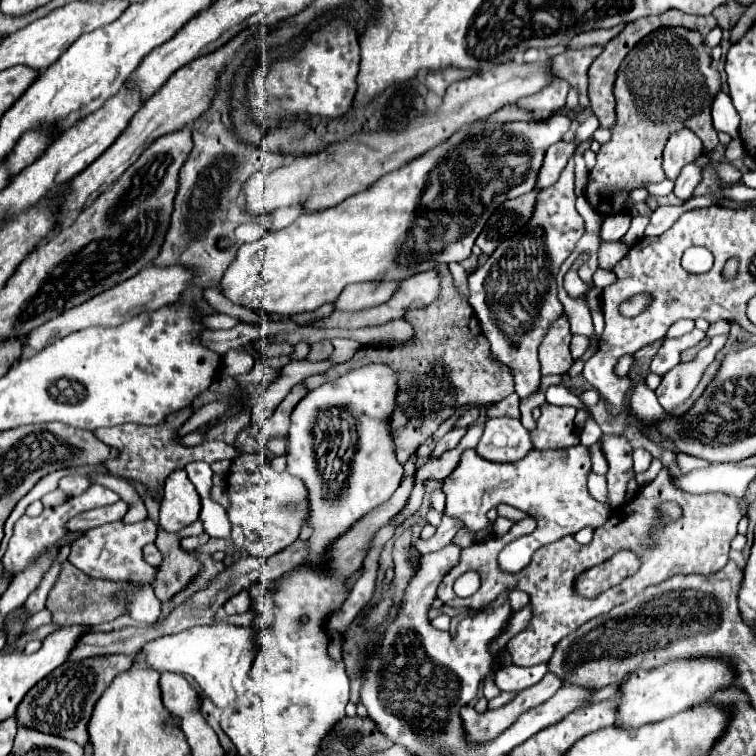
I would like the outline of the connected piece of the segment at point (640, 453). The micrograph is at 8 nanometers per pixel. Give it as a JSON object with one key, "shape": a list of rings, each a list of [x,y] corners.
{"shape":[[[635,449],[632,452],[633,457],[633,469],[636,473],[642,473],[648,469],[650,461],[652,461],[652,455],[646,451],[646,449]]]}

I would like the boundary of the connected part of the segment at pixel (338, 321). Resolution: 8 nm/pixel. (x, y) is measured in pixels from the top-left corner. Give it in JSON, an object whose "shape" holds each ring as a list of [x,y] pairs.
{"shape":[[[436,269],[432,271],[424,271],[422,275],[414,275],[410,279],[404,279],[398,287],[398,291],[392,295],[390,301],[378,305],[378,307],[372,307],[372,309],[366,309],[366,311],[358,311],[358,313],[342,313],[342,311],[334,311],[330,317],[322,319],[320,323],[316,325],[324,325],[324,327],[340,327],[340,329],[356,329],[356,327],[366,327],[366,325],[382,325],[382,323],[388,323],[392,319],[398,319],[398,317],[404,317],[406,311],[410,309],[422,309],[426,305],[430,305],[434,299],[438,299],[440,295],[440,275]]]}

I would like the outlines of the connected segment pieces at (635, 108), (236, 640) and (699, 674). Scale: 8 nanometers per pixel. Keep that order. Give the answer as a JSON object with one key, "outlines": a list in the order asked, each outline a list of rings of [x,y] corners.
{"outlines":[[[[660,27],[646,35],[622,61],[618,69],[618,79],[614,87],[616,97],[616,124],[611,129],[611,140],[604,143],[598,151],[598,163],[588,173],[586,199],[594,211],[604,217],[620,215],[630,211],[630,193],[642,183],[660,183],[664,181],[662,169],[662,149],[668,137],[680,127],[692,129],[704,143],[704,153],[710,155],[718,143],[716,129],[712,125],[710,107],[714,95],[720,91],[720,73],[712,67],[710,55],[704,47],[704,37],[698,31],[690,31],[684,27]]],[[[212,623],[204,627],[192,627],[190,631],[182,631],[178,635],[166,635],[144,649],[146,661],[156,671],[174,671],[190,675],[198,681],[204,691],[204,697],[212,699],[216,707],[224,707],[230,703],[226,699],[226,689],[232,687],[234,669],[250,669],[254,663],[254,655],[258,655],[258,643],[254,643],[254,627],[236,627],[228,623]]],[[[686,659],[672,661],[664,667],[650,671],[634,671],[618,687],[618,721],[616,727],[642,727],[646,723],[656,723],[680,711],[690,709],[696,703],[706,701],[716,689],[734,683],[734,671],[730,665],[718,659]]]]}

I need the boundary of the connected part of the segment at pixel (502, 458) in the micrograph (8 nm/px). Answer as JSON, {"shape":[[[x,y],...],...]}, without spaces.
{"shape":[[[494,417],[484,425],[484,435],[476,445],[478,455],[498,463],[522,459],[532,449],[526,427],[516,417]]]}

